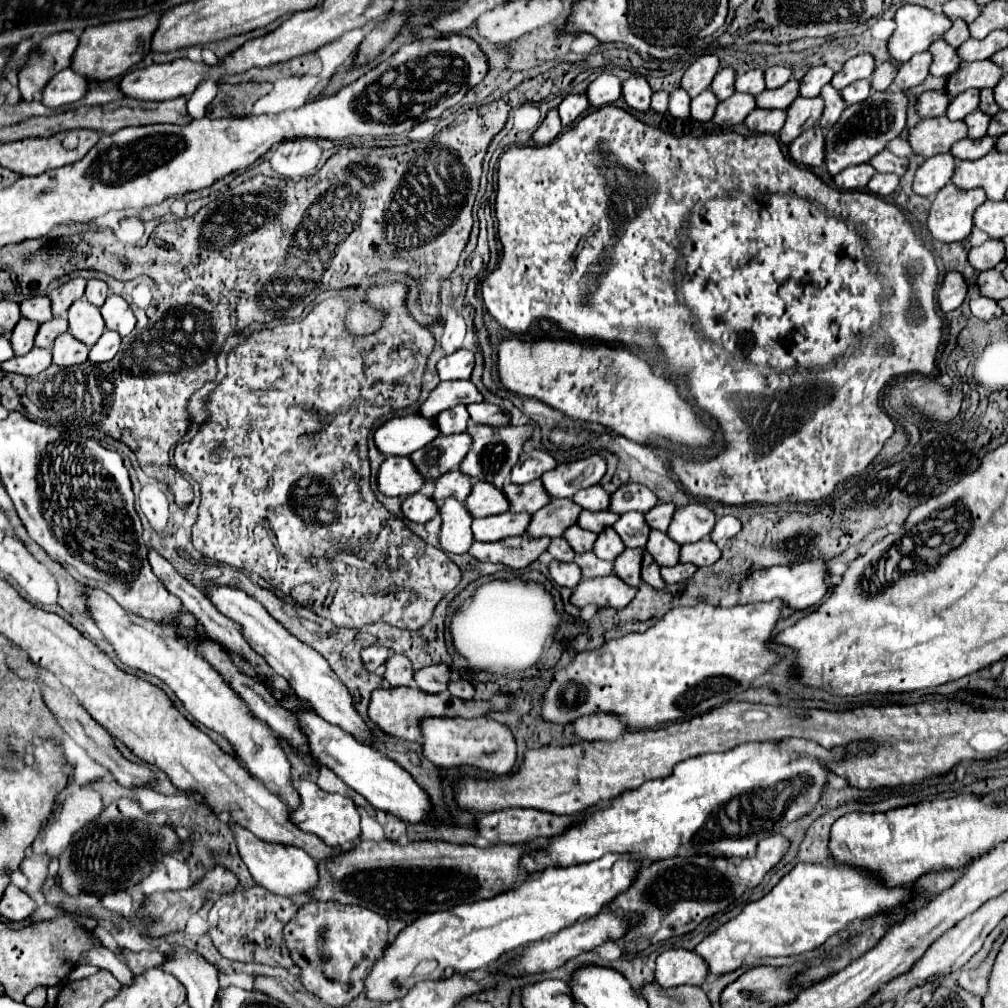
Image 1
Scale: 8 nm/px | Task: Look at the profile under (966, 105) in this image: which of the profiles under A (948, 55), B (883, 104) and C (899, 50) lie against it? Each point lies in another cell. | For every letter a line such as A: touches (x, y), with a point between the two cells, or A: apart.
A: apart
B: apart
C: apart

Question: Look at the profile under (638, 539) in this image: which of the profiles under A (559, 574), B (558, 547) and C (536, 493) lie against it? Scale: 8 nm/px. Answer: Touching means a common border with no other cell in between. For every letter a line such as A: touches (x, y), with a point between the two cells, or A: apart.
A: apart
B: apart
C: apart

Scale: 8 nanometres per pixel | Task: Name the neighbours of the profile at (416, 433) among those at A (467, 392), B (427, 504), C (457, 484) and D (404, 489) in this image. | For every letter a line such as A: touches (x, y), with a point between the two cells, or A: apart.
A: touches (426, 417)
B: apart
C: apart
D: touches (398, 455)

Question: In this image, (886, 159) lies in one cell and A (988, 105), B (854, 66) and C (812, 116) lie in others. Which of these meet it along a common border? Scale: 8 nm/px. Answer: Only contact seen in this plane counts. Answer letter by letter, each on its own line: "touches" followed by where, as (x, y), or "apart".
A: apart
B: apart
C: apart

